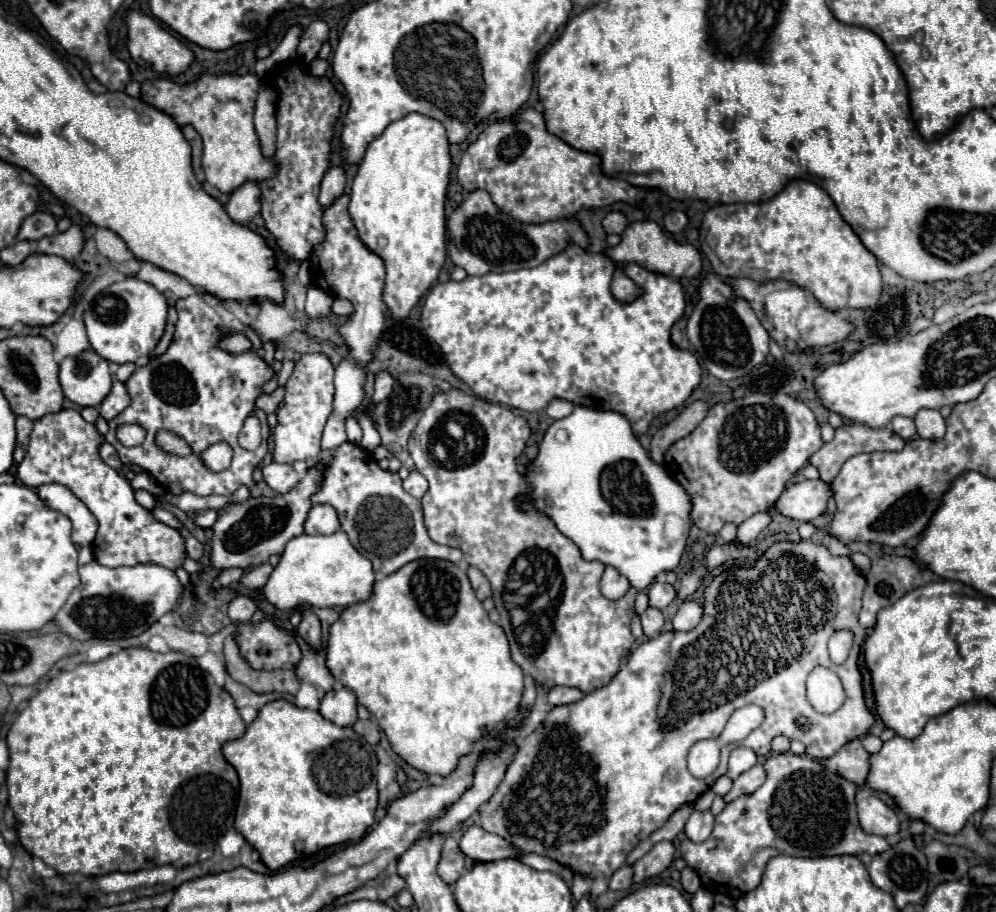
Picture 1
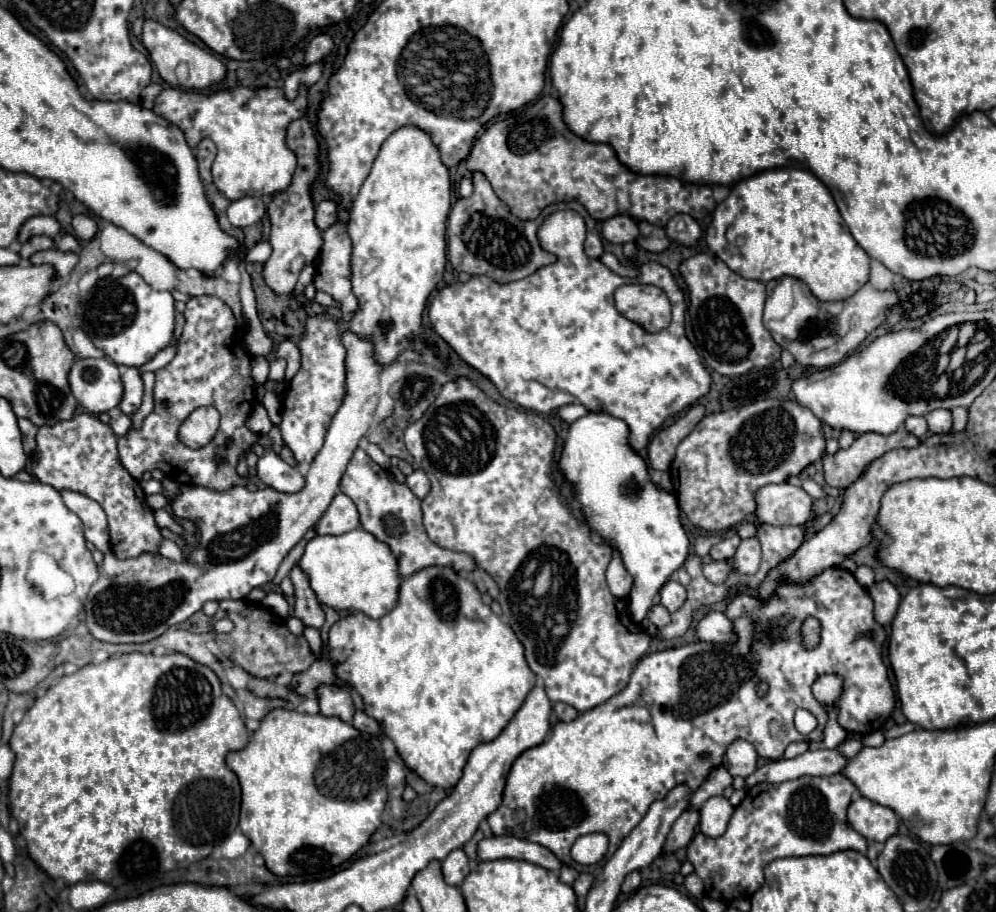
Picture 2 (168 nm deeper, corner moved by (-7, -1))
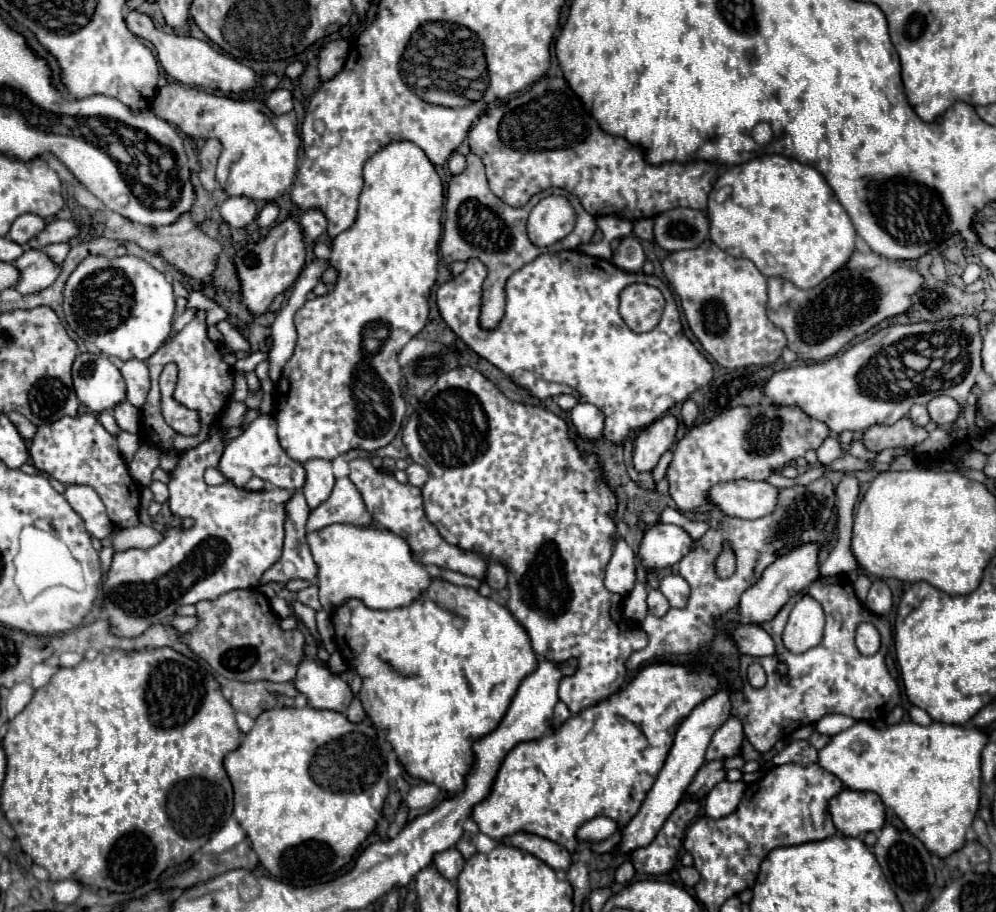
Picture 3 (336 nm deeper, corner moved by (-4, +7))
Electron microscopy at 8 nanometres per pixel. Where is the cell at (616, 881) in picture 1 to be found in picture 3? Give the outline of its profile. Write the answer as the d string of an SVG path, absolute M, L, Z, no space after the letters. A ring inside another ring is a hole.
M624 861L624 863L616 869L616 873L614 873L614 879L616 879L618 883L622 883L622 885L630 883L632 877L634 877L634 865L630 865L630 861Z

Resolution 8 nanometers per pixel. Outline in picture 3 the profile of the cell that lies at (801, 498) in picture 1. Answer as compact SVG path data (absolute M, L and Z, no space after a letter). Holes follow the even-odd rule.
M728 481L710 489L710 499L730 517L760 519L778 507L780 489L768 481Z

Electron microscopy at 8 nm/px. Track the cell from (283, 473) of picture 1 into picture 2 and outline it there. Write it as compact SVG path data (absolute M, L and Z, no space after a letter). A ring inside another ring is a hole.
M265 449L263 455L257 459L257 465L255 465L255 471L257 471L257 477L267 485L267 487L273 487L277 491L283 491L283 493L297 493L299 489L303 489L305 485L305 479L303 475L287 465L275 451L271 449Z

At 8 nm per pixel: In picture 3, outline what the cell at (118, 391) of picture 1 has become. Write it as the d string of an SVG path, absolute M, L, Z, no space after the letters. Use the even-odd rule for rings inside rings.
M124 361L120 367L120 373L126 381L126 401L132 403L134 407L142 407L150 389L150 377L148 377L148 367L144 361Z

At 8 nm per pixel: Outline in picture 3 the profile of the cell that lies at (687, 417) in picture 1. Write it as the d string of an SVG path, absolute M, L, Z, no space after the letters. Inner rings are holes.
M664 415L662 419L654 421L644 431L640 431L634 443L636 471L652 471L656 467L662 453L666 453L672 447L678 427L680 421L674 415Z

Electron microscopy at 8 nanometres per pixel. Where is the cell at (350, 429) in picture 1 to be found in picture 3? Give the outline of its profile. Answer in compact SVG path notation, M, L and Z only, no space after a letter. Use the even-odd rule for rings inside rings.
M392 141L390 145L382 147L378 153L374 153L374 157L370 157L364 165L364 189L360 193L360 205L358 205L358 215L356 221L350 229L342 231L338 237L334 237L328 243L316 243L314 245L314 257L328 261L336 271L338 271L338 281L334 285L334 289L322 297L316 297L312 301L306 301L302 309L298 309L294 325L298 331L298 341L296 341L296 349L292 359L286 363L282 377L274 389L274 417L278 421L278 441L282 445L282 449L286 451L288 457L292 457L294 461L308 461L308 459L334 459L340 453L346 453L350 449L364 449L364 451L376 451L380 447L386 447L396 433L402 427L402 419L406 413L406 405L404 399L400 395L400 365L398 365L398 353L400 349L412 339L416 337L422 327L428 321L428 297L430 297L430 289L436 283L436 275L438 275L438 241L440 241L440 233L442 233L442 205L444 205L444 187L442 187L442 179L436 173L434 165L430 163L430 159L426 157L426 153L422 153L422 149L418 149L418 145L414 145L412 141Z

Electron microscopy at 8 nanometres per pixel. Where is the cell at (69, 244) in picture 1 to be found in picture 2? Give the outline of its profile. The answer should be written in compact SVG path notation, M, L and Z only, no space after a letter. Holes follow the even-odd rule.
M49 249L49 251L35 253L29 261L33 265L51 265L55 269L57 277L67 277L73 271L73 267L77 265L77 255L75 253L61 253L57 249Z

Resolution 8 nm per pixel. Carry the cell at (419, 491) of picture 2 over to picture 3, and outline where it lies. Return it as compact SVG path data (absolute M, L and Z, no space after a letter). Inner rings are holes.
M410 463L408 469L406 469L406 475L408 475L408 481L412 485L416 485L416 487L422 487L426 483L426 479L428 479L428 471L418 463Z

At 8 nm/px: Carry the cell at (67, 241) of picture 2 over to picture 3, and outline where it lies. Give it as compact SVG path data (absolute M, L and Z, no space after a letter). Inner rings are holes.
M54 243L54 245L46 245L44 251L52 257L52 261L56 263L62 263L70 251L70 245L68 243Z

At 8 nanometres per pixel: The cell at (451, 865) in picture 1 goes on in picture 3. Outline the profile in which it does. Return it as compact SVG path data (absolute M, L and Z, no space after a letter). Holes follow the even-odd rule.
M452 847L452 849L446 849L446 851L442 851L442 853L438 853L434 857L434 867L448 881L454 881L460 875L462 867L464 867L464 857L462 857L462 853L456 847Z

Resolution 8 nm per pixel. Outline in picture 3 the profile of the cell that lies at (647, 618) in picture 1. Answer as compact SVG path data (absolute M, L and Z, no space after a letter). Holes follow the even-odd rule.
M652 589L648 593L648 611L656 617L664 617L668 613L668 609L670 609L670 605L668 605L666 597L658 589Z

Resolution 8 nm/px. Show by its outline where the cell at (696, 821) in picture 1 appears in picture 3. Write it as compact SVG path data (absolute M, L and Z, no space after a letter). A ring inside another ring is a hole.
M726 779L720 781L718 785L714 785L714 789L704 799L706 815L712 819L728 817L736 809L736 805L742 797L742 791L744 791L742 781L738 781L738 783L730 783Z

